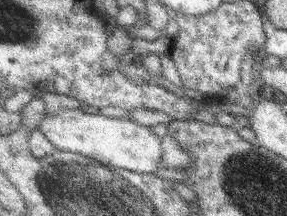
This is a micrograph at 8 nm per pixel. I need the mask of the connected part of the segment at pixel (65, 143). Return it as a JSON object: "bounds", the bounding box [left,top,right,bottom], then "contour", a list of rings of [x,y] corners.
{"bounds":[38,108,163,174],"contour":[[[62,108],[59,112],[46,114],[38,129],[57,150],[78,152],[109,167],[153,174],[159,169],[159,162],[163,158],[161,139],[149,127],[131,119],[109,118],[101,113],[88,114],[83,109]]]}

